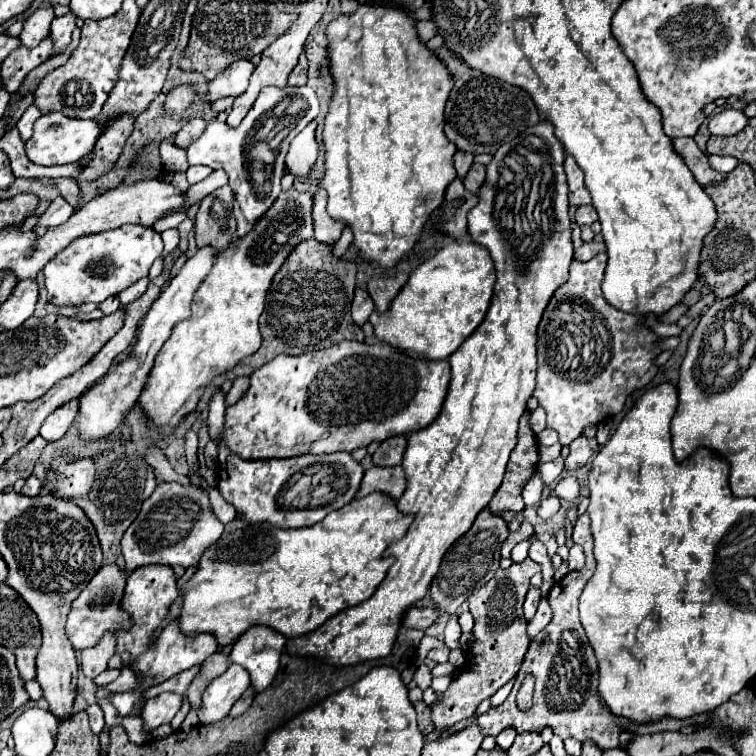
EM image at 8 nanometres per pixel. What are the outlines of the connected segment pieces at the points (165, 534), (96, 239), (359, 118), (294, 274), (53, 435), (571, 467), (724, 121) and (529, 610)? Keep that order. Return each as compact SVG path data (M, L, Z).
M162 483L154 489L150 499L142 503L138 517L132 521L122 537L122 555L126 559L126 571L158 563L158 565L182 565L194 567L208 545L220 539L224 525L216 519L208 493L198 487L184 487L178 483Z
M124 225L116 231L104 231L100 235L84 235L46 263L44 275L48 301L56 307L102 303L104 299L118 295L138 279L146 277L160 253L160 233L142 225Z
M360 5L358 11L350 17L340 15L338 19L334 19L328 29L328 53L330 53L330 75L334 79L334 97L330 103L330 111L326 115L326 125L324 125L324 147L326 147L326 177L322 181L322 187L328 193L328 215L334 219L342 219L346 225L352 227L354 231L354 245L362 251L362 255L380 267L392 267L400 261L402 255L406 255L408 251L412 251L412 247L416 245L422 225L426 223L426 219L430 217L430 213L442 203L444 199L444 191L450 185L450 181L454 181L456 171L452 167L452 157L456 153L456 147L452 143L448 143L448 139L444 137L444 105L448 101L448 93L452 89L452 77L448 75L448 69L432 55L432 51L428 51L416 35L414 29L414 19L410 19L408 13L404 11L396 11L394 7L376 7L376 5Z
M306 239L292 249L292 255L284 261L280 271L274 275L268 295L266 309L260 315L260 333L262 347L242 359L238 367L220 375L214 385L222 385L224 381L236 381L238 377L250 377L264 363L272 361L276 355L300 355L312 353L320 349L328 349L340 341L364 341L364 333L358 325L354 325L350 317L350 305L354 297L354 279L356 279L356 263L354 259L334 257L332 245L320 243L316 239Z
M76 399L70 401L70 403L66 403L66 405L62 405L62 407L58 407L58 409L44 421L44 425L40 427L40 435L44 437L44 441L52 443L52 441L62 439L62 437L66 435L66 431L70 429L76 413L78 413L78 401L76 401Z
M580 437L580 439L572 441L568 449L570 449L570 453L566 457L566 471L576 471L576 469L584 467L586 461L598 451L598 443L596 443L596 439Z
M724 109L716 115L712 115L708 123L708 131L712 135L736 135L748 125L748 117L742 111L736 109Z
M530 587L528 595L526 595L526 601L524 601L524 617L526 619L532 619L532 615L536 613L538 601L540 601L540 589L538 587Z

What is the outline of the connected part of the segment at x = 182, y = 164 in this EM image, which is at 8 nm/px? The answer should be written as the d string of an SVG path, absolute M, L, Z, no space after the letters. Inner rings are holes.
M172 139L164 141L160 145L160 161L168 171L186 171L188 169L188 161L186 161L186 151L176 147L172 143Z

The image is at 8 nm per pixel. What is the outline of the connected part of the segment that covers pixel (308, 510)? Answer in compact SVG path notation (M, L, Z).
M218 391L210 401L208 429L210 439L218 445L218 491L222 497L236 507L236 511L248 523L272 523L276 527L304 527L322 521L328 513L342 509L348 501L354 499L360 481L362 465L348 453L304 453L286 459L242 459L236 453L228 451L222 441L224 429L224 393Z

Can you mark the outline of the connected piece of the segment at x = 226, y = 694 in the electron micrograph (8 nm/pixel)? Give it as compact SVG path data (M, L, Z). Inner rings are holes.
M230 665L220 677L212 679L212 683L204 689L202 703L198 707L200 723L210 725L224 719L249 686L248 671L240 665Z

